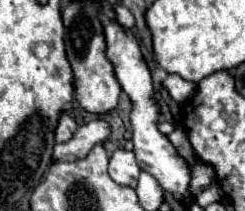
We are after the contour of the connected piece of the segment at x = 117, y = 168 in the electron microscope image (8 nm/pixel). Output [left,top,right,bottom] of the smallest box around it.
[109,150,139,186]

